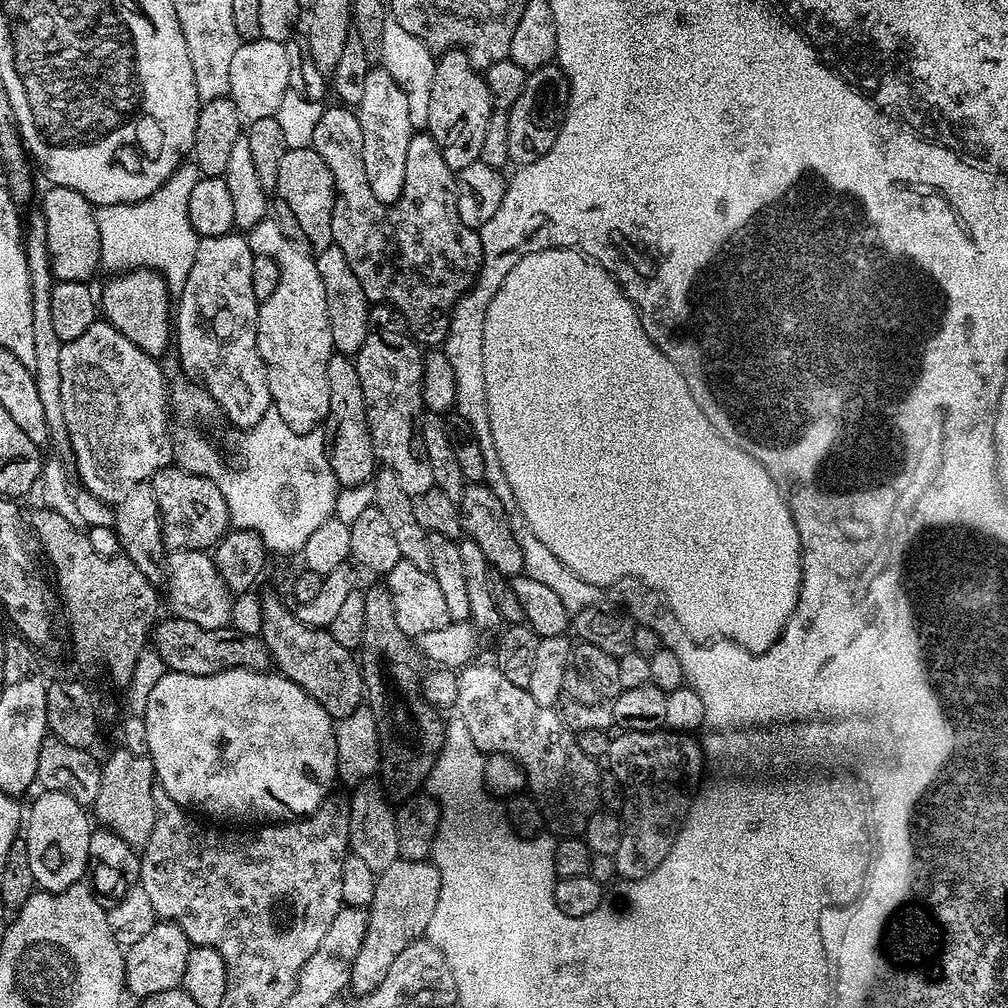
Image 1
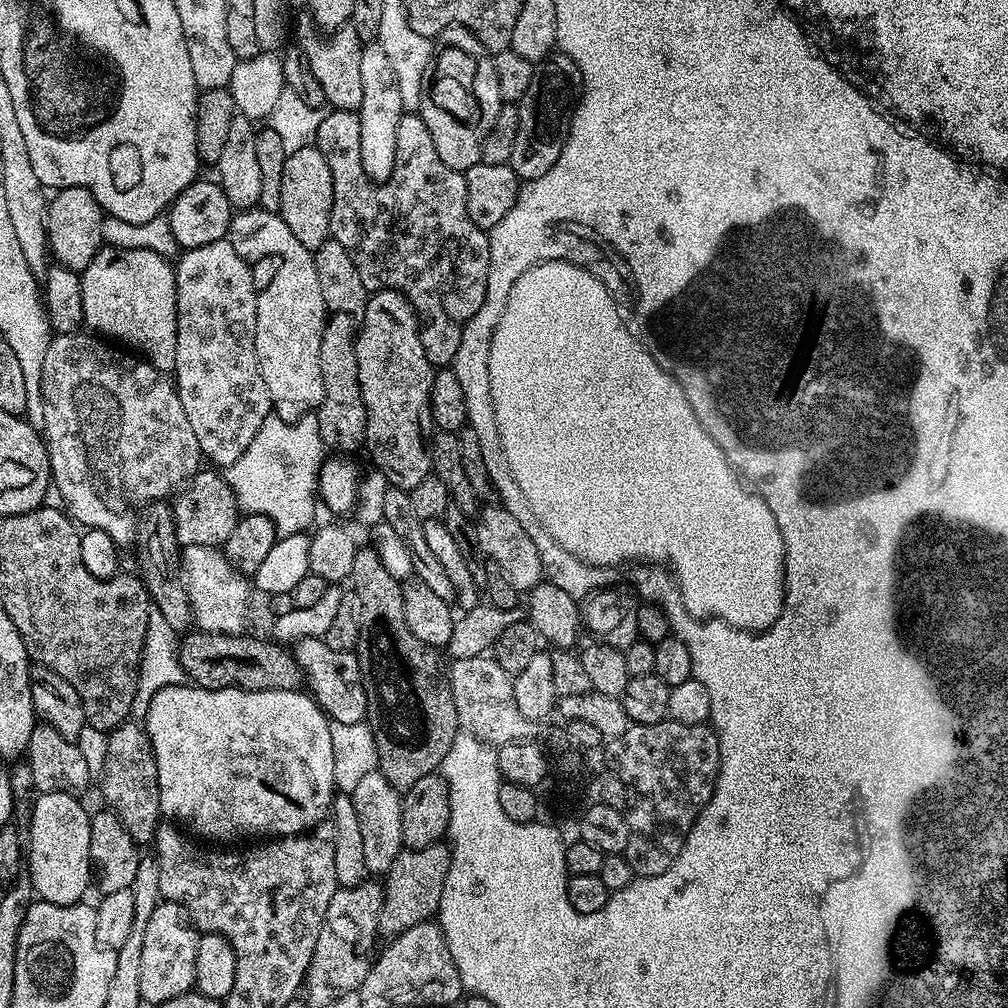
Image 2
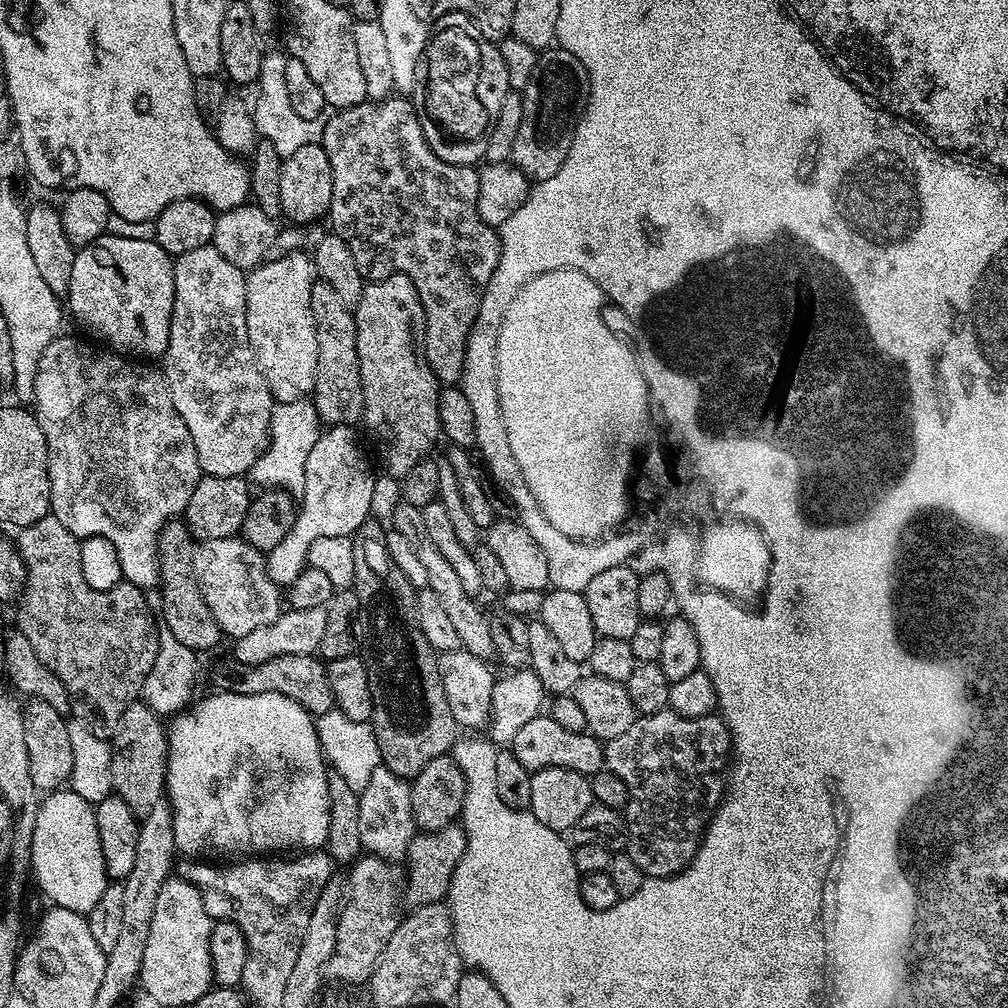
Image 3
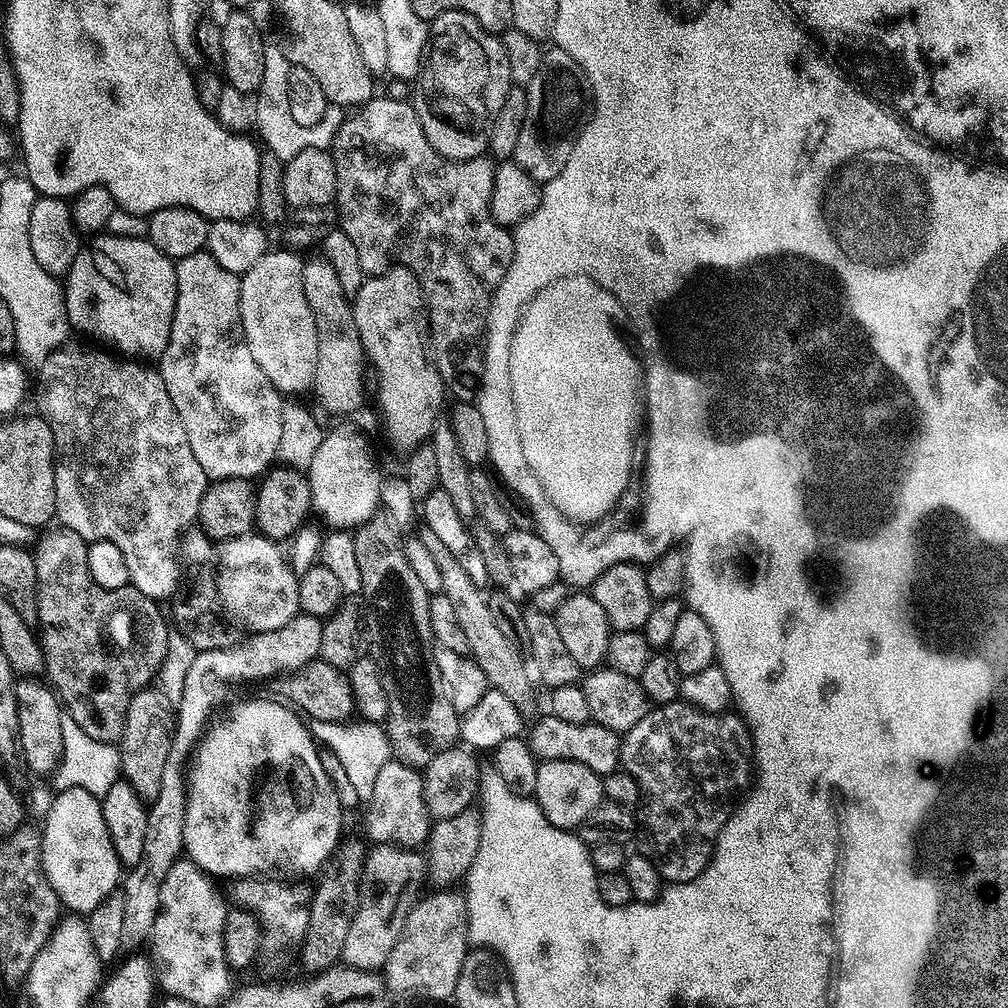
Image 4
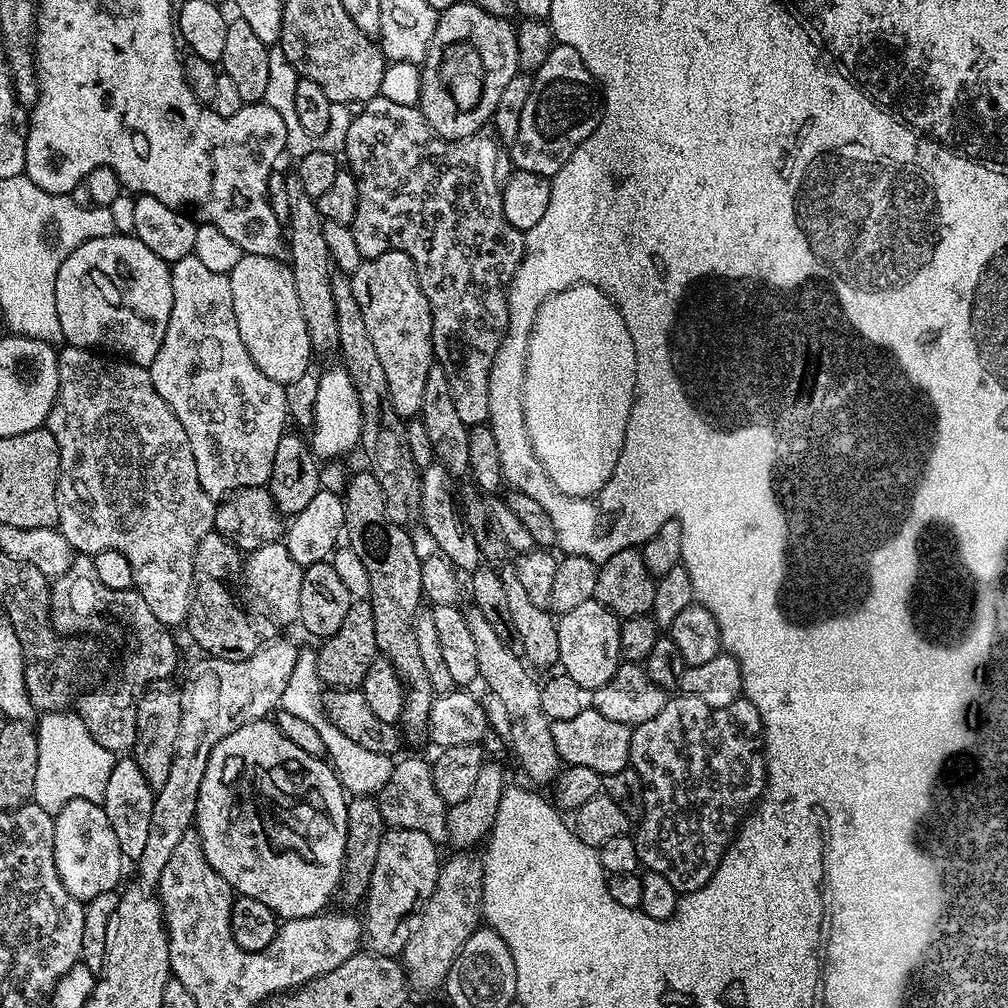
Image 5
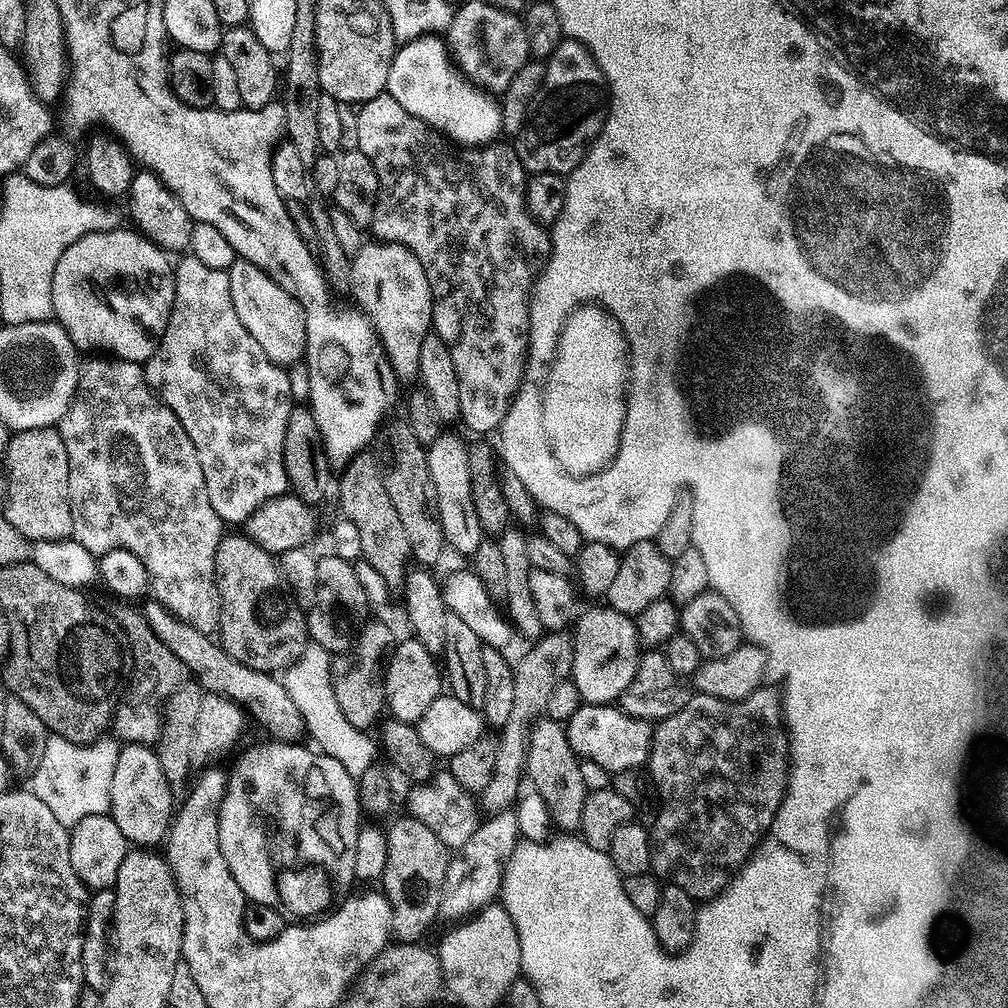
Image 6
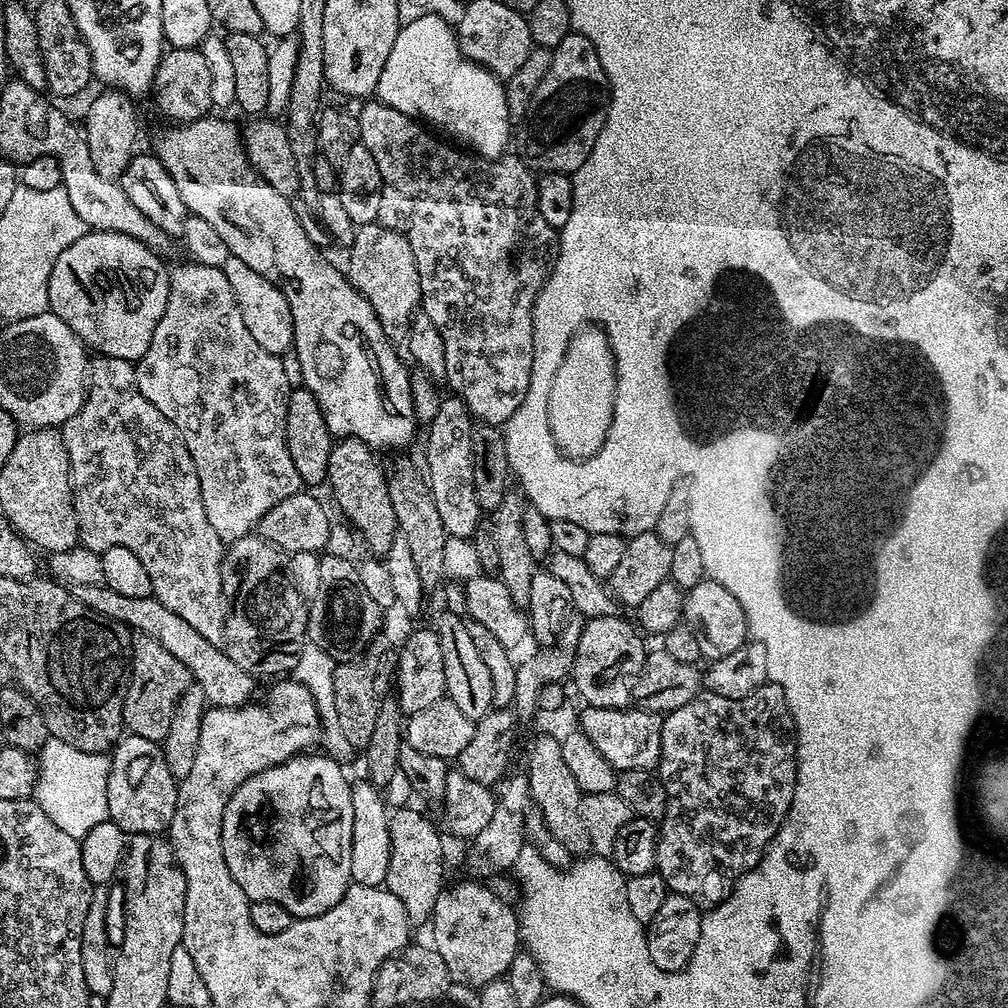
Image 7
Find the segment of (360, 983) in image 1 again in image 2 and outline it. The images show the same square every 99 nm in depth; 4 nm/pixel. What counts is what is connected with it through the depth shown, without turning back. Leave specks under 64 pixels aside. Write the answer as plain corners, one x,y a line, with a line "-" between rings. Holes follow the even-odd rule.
445,843
428,847
401,849
388,873
385,873
384,900
379,914
380,936
391,938
418,926
422,921
437,915
440,908
442,886
449,872
451,849

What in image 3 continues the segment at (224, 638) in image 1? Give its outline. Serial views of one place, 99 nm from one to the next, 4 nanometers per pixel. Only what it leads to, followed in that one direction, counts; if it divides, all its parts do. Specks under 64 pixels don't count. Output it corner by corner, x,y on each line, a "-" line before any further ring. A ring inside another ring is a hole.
282,654
261,664
243,664
241,660
224,660
212,672
212,680
217,689
238,694
282,694
298,706
312,713
313,717
333,711
336,699
330,690
328,669
323,659
315,655

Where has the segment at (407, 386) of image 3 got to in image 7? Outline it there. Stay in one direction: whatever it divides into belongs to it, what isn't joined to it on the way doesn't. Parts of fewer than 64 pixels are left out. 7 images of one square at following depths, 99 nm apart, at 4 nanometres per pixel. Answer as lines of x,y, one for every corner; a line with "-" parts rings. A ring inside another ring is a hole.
378,222
362,224
357,227
356,237
347,252
346,275
354,290
370,302
374,314
378,314
378,322
382,322
382,330
386,330
393,342
407,341
412,317
422,304
418,266
414,262
410,242
406,242
402,234

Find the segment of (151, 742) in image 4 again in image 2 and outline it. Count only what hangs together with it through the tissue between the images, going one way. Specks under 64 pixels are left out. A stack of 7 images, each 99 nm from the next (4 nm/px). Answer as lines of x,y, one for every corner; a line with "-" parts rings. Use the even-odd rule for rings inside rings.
125,722
108,733
109,746
102,777
104,777
104,800
107,807
126,826
130,838
138,846
151,845
156,830
162,823
160,795
158,794
158,762
152,753
148,733
136,722

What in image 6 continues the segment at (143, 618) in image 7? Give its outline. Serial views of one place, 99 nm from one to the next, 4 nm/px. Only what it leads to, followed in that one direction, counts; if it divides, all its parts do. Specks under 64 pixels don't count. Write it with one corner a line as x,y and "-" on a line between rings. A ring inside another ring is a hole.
145,599
142,611
150,630
154,630
156,637
182,661
185,669
191,675
192,672
196,675
193,676
195,683
199,684
205,693
213,696
225,696
228,700
235,700
237,704
245,706
251,719
253,716
272,735
269,737
273,741
300,742
305,739
306,729
302,714
298,710
298,706
294,706
290,694
275,675
259,672
234,658
230,658
230,654
226,654
224,650
208,643
203,632
177,620
157,600

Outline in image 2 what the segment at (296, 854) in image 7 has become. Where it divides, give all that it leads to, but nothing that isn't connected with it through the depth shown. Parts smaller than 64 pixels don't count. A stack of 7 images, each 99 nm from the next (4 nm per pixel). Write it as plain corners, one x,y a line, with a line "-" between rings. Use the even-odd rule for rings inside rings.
188,682
178,686
166,686
166,690
158,690
158,694
154,694
154,699
150,702
150,710
142,721
142,727
148,733
152,743
152,753
156,755
158,762
161,817
201,841
244,840
247,836
260,836
256,838
298,836
313,831
316,825
329,815
332,797
337,791
334,782
334,746
330,743
330,721
307,691
246,690
245,688
210,690
209,688
197,688

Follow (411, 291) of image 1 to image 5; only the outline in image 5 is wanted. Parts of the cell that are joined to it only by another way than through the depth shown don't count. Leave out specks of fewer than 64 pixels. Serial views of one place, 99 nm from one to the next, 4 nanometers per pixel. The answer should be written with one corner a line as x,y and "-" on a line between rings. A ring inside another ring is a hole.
383,94
367,100
365,104
353,115
350,130
346,130
346,142
343,155
348,156
347,167
358,182
358,210
354,210
354,218
350,225
354,234
354,242
358,242
358,254
365,260
378,258
378,254
387,252
405,252
414,262
416,277
422,286
422,294
426,294
426,302
430,302
432,311
432,354
435,363
442,370
446,370
446,378
450,382
450,395
454,398
454,407
462,422
469,426
483,424
487,421
490,410
490,370
494,362
494,354
498,354
498,346
508,329
508,286
512,282
512,275
524,256
524,233
520,232
510,222
506,222
506,214
502,210
502,180
496,163
500,160
501,145
491,135
477,134
465,140
441,140
433,132
432,127
419,107
390,102

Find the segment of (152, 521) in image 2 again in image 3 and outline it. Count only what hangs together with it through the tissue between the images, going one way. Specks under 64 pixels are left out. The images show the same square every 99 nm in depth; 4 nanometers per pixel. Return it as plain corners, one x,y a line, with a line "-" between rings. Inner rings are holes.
177,518
169,520
160,529
160,547
158,555
160,557
160,582
159,590
164,599
164,604
158,609
162,617
163,627
178,638
190,650
198,654
204,654
222,640
222,633
218,622
214,622
214,614
210,614
210,606
202,598
202,594
196,585
196,578
192,574
192,549
194,541
192,532
188,529
183,519
-
164,615
164,620
163,616

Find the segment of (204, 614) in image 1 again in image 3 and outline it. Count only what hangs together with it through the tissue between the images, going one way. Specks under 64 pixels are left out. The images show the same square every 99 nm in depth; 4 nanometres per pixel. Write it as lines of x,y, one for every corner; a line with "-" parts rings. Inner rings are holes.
239,535
230,538
214,538
201,540
192,549
192,574
196,578
196,585
206,602
210,606
210,614
214,614
214,622
218,622
221,633
225,637
239,638
250,634
250,630
258,630
258,626
270,626
280,617
282,611
282,588
271,580
265,564
265,553
254,546
250,546

